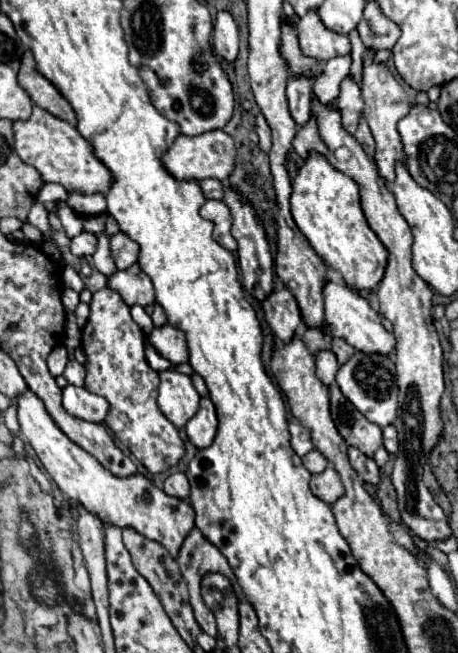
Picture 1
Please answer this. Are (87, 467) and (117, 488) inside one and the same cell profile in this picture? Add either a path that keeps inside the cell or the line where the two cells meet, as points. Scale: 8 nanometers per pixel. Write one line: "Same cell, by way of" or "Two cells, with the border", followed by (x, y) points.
Same cell, by way of (103, 481)

